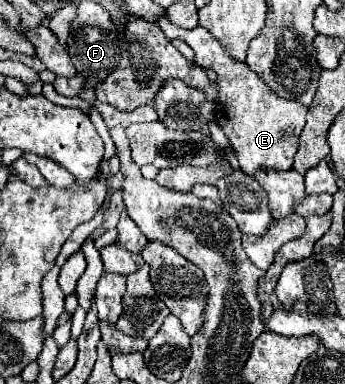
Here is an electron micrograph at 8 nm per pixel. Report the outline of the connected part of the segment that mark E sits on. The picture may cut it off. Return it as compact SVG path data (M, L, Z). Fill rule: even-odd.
M157 17L155 23L161 27L167 39L183 39L195 51L195 63L199 67L217 73L219 107L215 109L215 119L229 137L239 167L247 175L253 175L261 167L273 167L283 171L291 169L293 157L299 147L299 135L305 125L307 107L299 105L299 101L275 97L275 93L271 93L271 89L267 89L267 85L263 85L263 81L245 63L227 57L227 53L223 53L223 47L219 47L211 33L207 33L207 29L181 29L177 25L171 25L167 17Z

